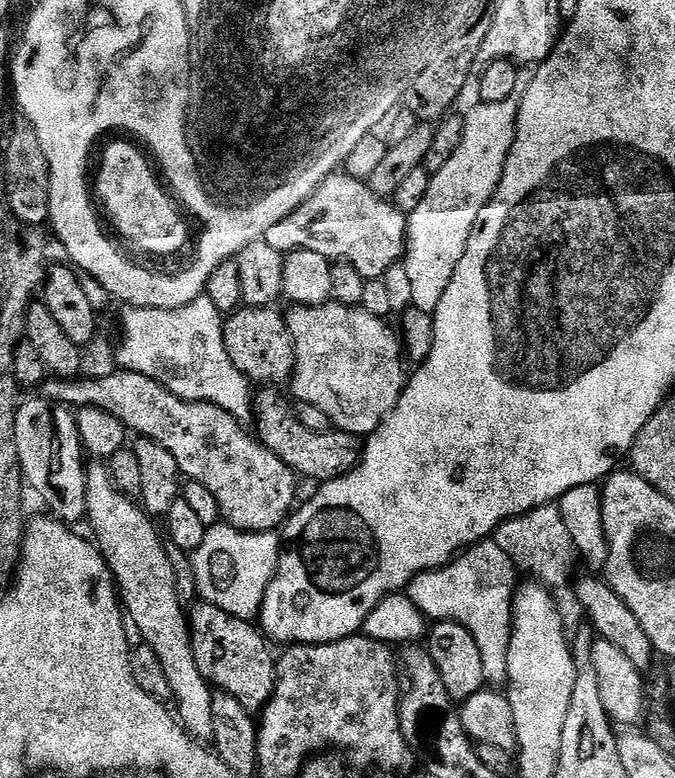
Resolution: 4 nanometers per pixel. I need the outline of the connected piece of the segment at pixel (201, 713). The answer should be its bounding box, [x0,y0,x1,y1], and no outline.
[86,462,214,741]

